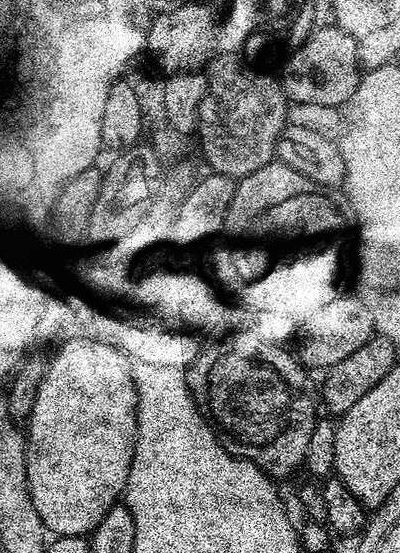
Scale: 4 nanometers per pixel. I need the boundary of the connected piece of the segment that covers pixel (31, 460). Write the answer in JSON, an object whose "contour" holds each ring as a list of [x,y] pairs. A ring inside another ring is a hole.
{"contour":[[[71,337],[67,341],[61,343],[58,356],[49,361],[46,374],[43,376],[39,391],[36,393],[35,407],[28,419],[28,441],[26,444],[26,471],[28,472],[28,484],[30,485],[30,495],[32,496],[32,504],[36,508],[36,512],[40,516],[40,520],[46,526],[47,531],[51,535],[64,537],[76,537],[78,535],[89,535],[95,530],[106,514],[112,509],[116,503],[123,497],[126,481],[128,480],[128,472],[132,464],[132,456],[134,455],[134,434],[138,431],[137,421],[137,395],[134,389],[134,378],[131,374],[131,363],[127,357],[114,347],[108,344],[98,342],[90,342],[88,339],[80,339]]]}

